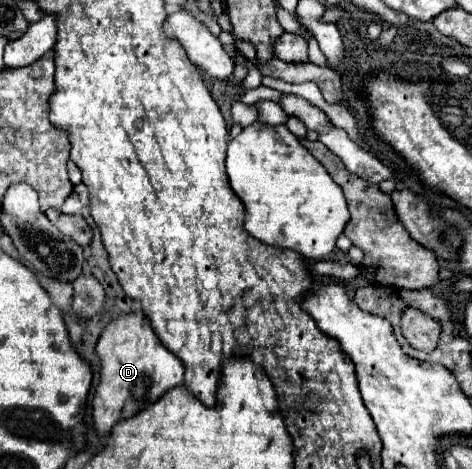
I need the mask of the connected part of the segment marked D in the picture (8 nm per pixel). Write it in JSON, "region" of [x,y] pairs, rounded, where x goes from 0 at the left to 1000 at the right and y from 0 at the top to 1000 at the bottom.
{"region":[[[301,661],[258,670],[229,687],[203,733],[203,751],[216,772],[212,814],[195,853],[195,891],[208,925],[229,925],[254,896],[292,883],[301,870],[331,857],[352,832],[390,819],[386,768],[343,738]]]}

